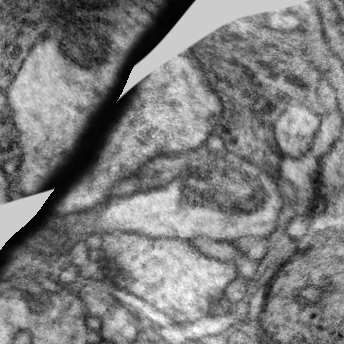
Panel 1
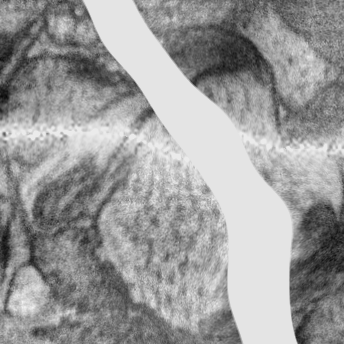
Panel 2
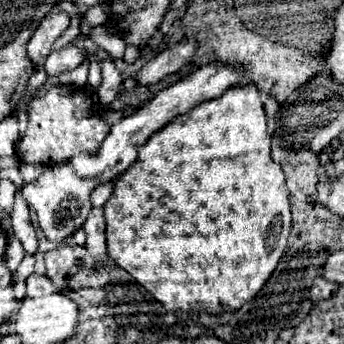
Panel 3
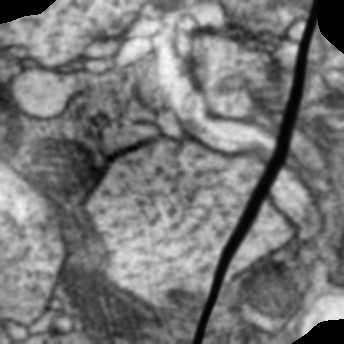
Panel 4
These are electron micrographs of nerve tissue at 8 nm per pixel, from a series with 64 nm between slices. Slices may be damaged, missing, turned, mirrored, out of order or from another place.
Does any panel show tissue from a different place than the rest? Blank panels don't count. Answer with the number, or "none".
none

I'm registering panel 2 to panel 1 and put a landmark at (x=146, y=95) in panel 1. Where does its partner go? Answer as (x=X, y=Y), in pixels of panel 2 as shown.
(x=146, y=226)

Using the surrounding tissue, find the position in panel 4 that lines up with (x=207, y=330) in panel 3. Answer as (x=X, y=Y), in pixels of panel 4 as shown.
(x=69, y=247)

